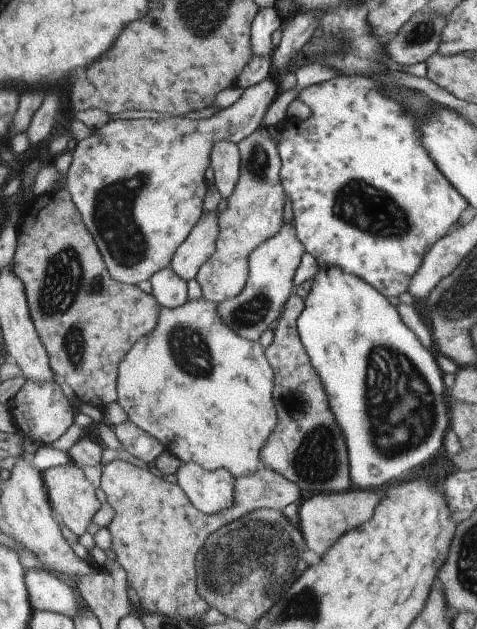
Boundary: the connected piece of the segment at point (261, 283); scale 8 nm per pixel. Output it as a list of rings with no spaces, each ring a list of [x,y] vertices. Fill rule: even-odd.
[[[292,220],[269,240],[266,240],[250,256],[250,277],[247,286],[238,297],[218,303],[222,319],[229,323],[243,338],[261,342],[263,333],[271,328],[283,314],[289,296],[295,293],[294,278],[302,265],[303,256],[308,250],[298,237],[298,230]]]

